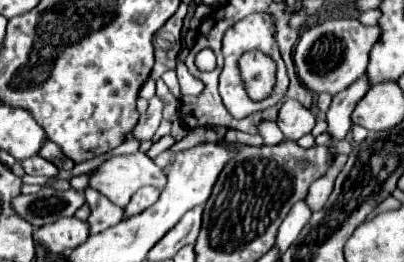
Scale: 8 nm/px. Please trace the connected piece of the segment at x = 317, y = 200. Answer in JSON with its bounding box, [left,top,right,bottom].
[306,155,348,210]

